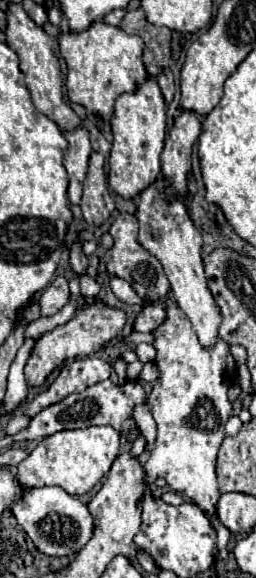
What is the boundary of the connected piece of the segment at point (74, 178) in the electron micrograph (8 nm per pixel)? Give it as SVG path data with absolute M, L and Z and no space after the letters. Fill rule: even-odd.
M77 128L75 132L65 132L65 140L69 142L63 166L69 174L69 202L79 204L81 202L81 190L83 190L83 180L87 174L87 162L91 154L91 144L89 144L89 132L85 128Z

